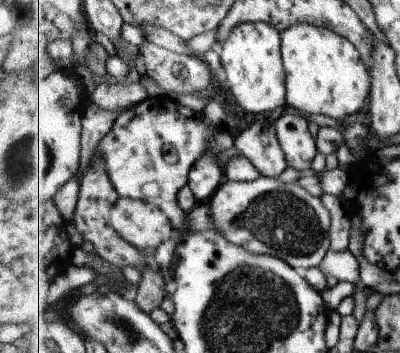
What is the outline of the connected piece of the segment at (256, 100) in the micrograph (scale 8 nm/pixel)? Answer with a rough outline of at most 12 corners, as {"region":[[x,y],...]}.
{"region":[[238,25],[221,45],[232,100],[262,113],[287,103],[283,35]]}

